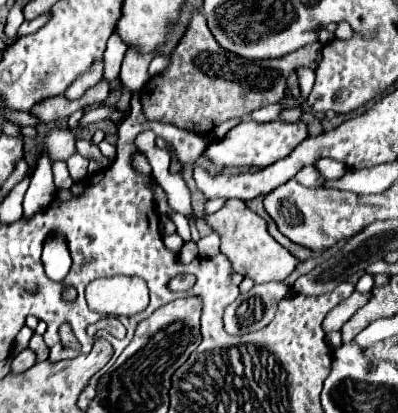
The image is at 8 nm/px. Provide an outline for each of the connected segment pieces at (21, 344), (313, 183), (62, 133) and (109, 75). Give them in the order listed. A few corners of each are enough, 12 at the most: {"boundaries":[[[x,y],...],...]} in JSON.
{"boundaries":[[[28,325],[16,335],[14,353],[24,351],[34,331]],[[302,167],[296,179],[306,187],[324,183],[314,167]],[[54,129],[44,137],[42,151],[52,161],[66,161],[76,151],[74,133]],[[112,33],[104,53],[104,81],[116,81],[126,53]]]}

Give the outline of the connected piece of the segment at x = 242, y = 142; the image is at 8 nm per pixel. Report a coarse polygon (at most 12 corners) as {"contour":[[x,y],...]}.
{"contour":[[242,121],[208,145],[220,167],[268,167],[306,139],[302,123]]}

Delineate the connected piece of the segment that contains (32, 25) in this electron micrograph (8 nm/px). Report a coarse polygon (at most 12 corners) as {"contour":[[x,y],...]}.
{"contour":[[48,13],[24,21],[18,29],[18,37],[38,29],[48,21]]}

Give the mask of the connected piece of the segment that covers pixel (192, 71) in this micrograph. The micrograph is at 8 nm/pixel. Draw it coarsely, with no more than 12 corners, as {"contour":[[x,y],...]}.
{"contour":[[196,11],[140,95],[150,121],[198,135],[282,103],[312,43],[280,59],[222,49]]}

